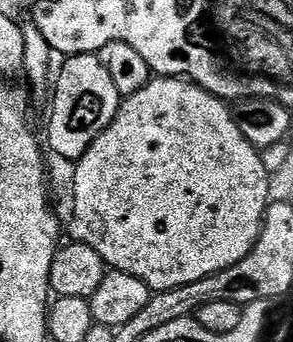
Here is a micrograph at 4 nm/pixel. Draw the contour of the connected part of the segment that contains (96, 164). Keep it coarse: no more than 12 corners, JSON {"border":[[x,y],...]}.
{"border":[[151,78],[77,160],[69,238],[151,292],[254,247],[263,152]]}

